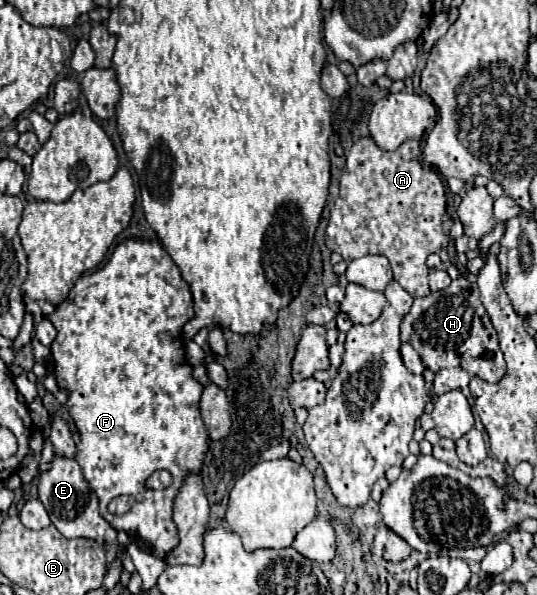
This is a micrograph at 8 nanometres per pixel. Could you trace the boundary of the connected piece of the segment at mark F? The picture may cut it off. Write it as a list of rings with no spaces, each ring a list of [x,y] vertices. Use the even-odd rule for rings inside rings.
[[[127,239],[121,245],[117,245],[117,249],[113,251],[109,263],[103,265],[99,271],[79,277],[79,281],[75,283],[75,287],[69,293],[69,299],[63,301],[61,305],[57,305],[57,311],[47,317],[55,325],[55,329],[57,329],[57,337],[51,343],[51,355],[53,355],[53,361],[55,361],[57,383],[59,383],[59,387],[69,389],[69,399],[67,399],[65,407],[67,407],[67,411],[69,411],[71,419],[75,421],[75,425],[79,429],[79,435],[81,435],[81,443],[77,445],[75,459],[81,465],[83,475],[89,481],[91,489],[97,493],[99,505],[101,505],[101,515],[109,521],[109,525],[113,529],[117,529],[117,531],[127,531],[129,535],[137,537],[143,543],[149,543],[151,553],[157,555],[157,557],[165,557],[165,553],[171,551],[177,545],[177,529],[175,529],[175,523],[171,519],[171,515],[173,515],[173,497],[177,495],[177,491],[179,491],[187,471],[195,471],[195,473],[201,471],[201,465],[203,465],[203,459],[205,459],[205,453],[207,453],[209,433],[207,433],[207,429],[203,425],[203,419],[199,415],[199,399],[201,399],[203,385],[199,385],[191,377],[191,365],[185,361],[183,341],[181,341],[181,329],[193,317],[195,317],[195,313],[193,313],[193,299],[191,299],[189,285],[181,279],[181,273],[179,273],[177,265],[173,263],[173,259],[169,257],[169,253],[157,241],[133,241],[133,239]],[[159,469],[169,471],[173,475],[173,483],[167,489],[163,489],[163,491],[149,491],[149,489],[145,489],[145,479],[151,473],[159,471]],[[119,495],[133,495],[135,497],[135,505],[125,515],[113,515],[107,509],[107,503],[111,499],[119,497]]]

